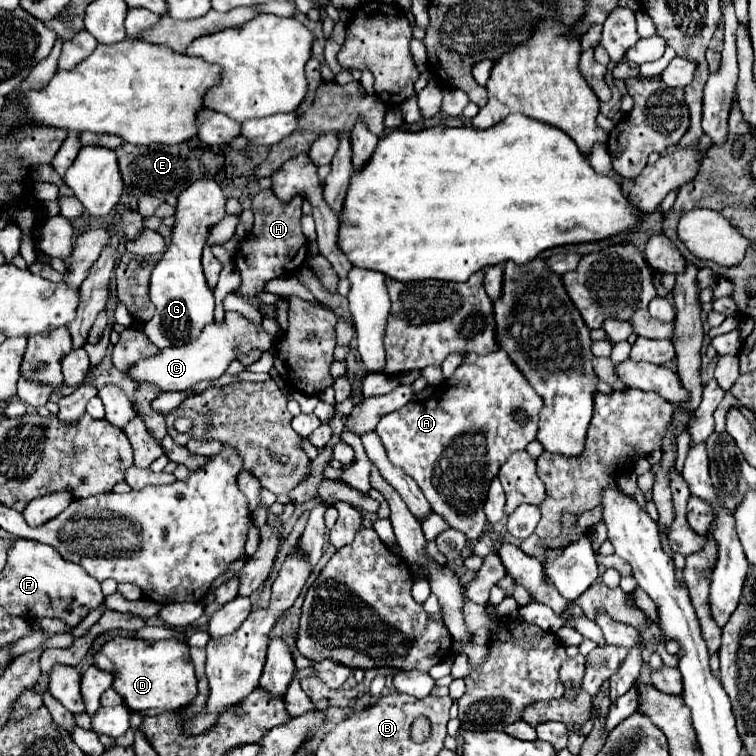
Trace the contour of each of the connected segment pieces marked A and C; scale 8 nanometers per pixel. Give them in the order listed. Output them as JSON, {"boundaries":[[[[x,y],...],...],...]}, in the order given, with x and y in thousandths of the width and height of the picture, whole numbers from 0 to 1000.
{"boundaries":[[[[651,464],[638,472],[616,470],[601,496],[590,501],[569,528],[540,533],[537,538],[508,549],[497,562],[497,575],[511,594],[513,610],[545,628],[574,679],[579,679],[595,697],[611,702],[622,716],[630,716],[643,697],[640,663],[646,657],[646,642],[651,639],[651,631],[659,628],[661,615],[680,597],[696,594],[696,589],[709,581],[717,538],[717,525],[704,517],[701,507],[667,464]]],[[[302,411],[296,417],[294,430],[272,430],[267,443],[249,456],[238,459],[220,459],[212,462],[212,467],[201,472],[190,472],[190,478],[183,478],[175,483],[175,488],[167,491],[167,496],[180,507],[180,509],[204,509],[212,517],[238,517],[249,515],[262,504],[275,504],[275,501],[288,501],[299,485],[304,483],[307,475],[312,475],[310,462],[317,462],[320,467],[328,467],[331,462],[344,462],[354,464],[360,459],[360,448],[352,443],[349,435],[341,435],[336,427],[331,427],[325,419],[320,419],[312,411]]]]}

